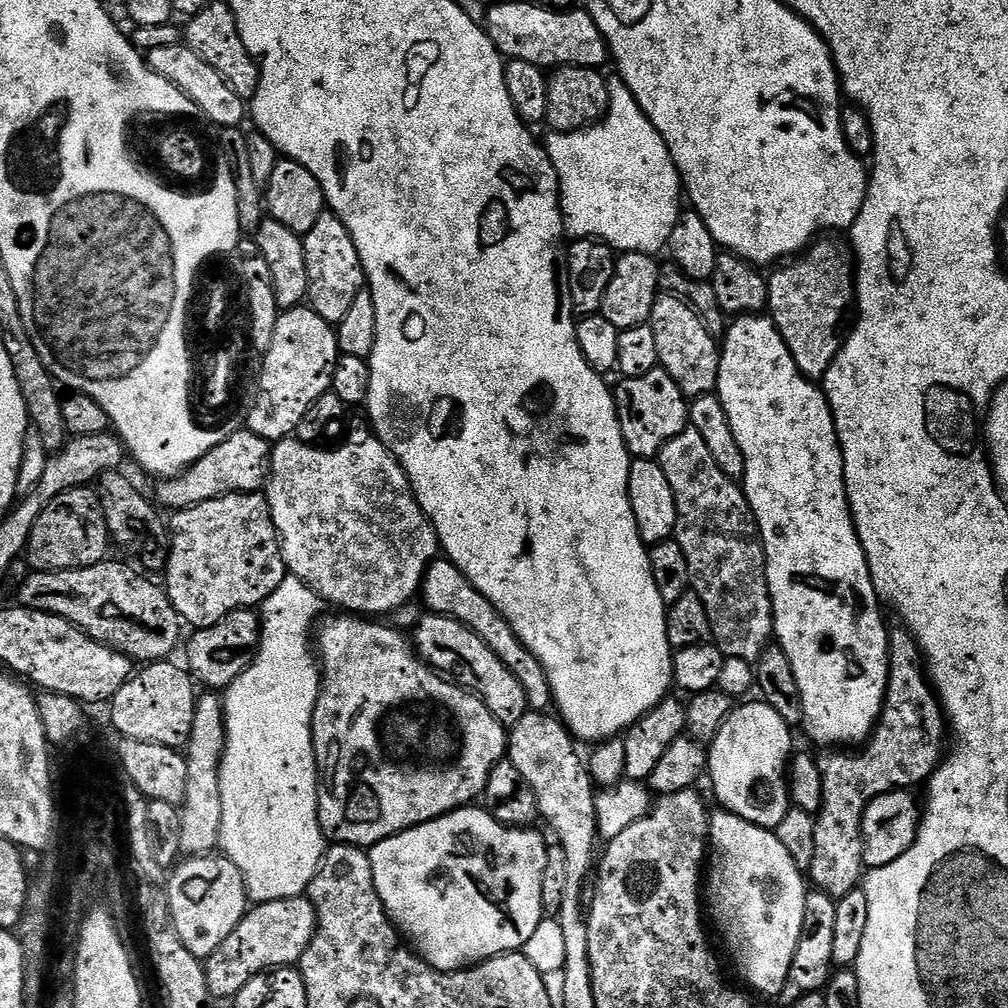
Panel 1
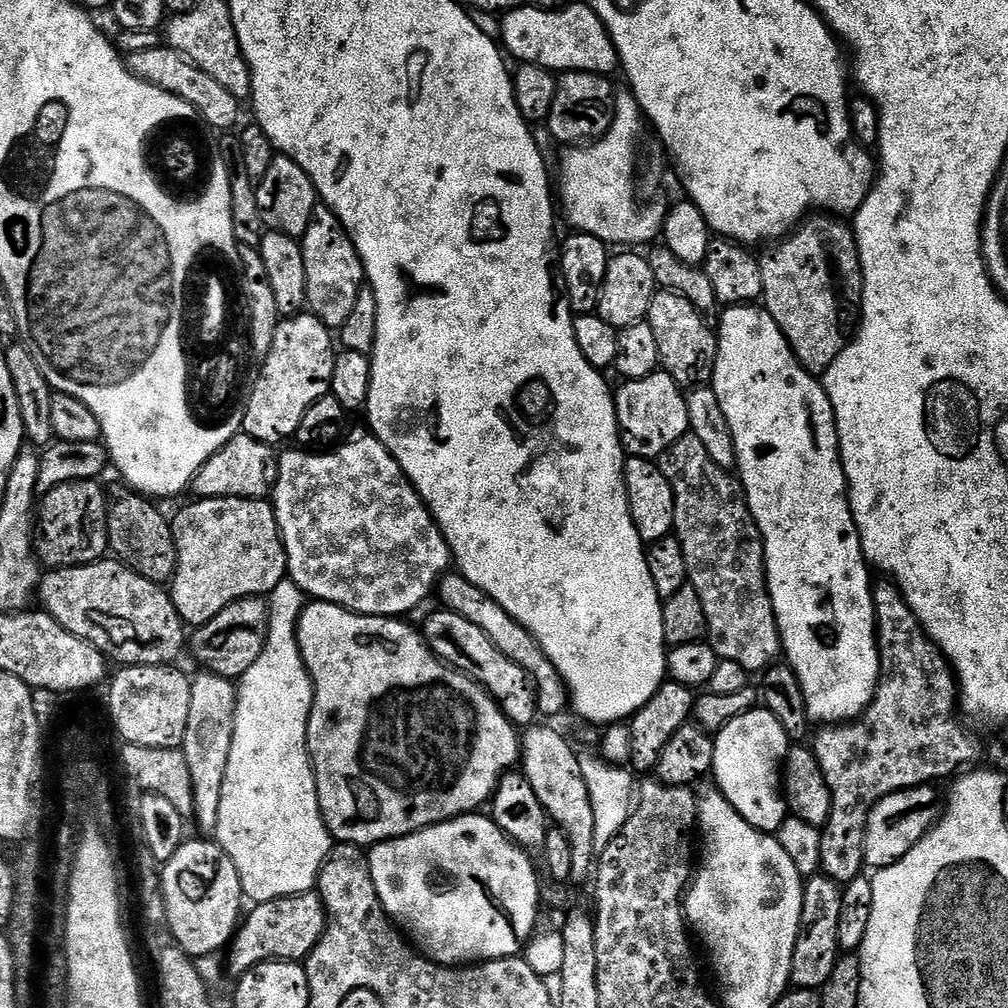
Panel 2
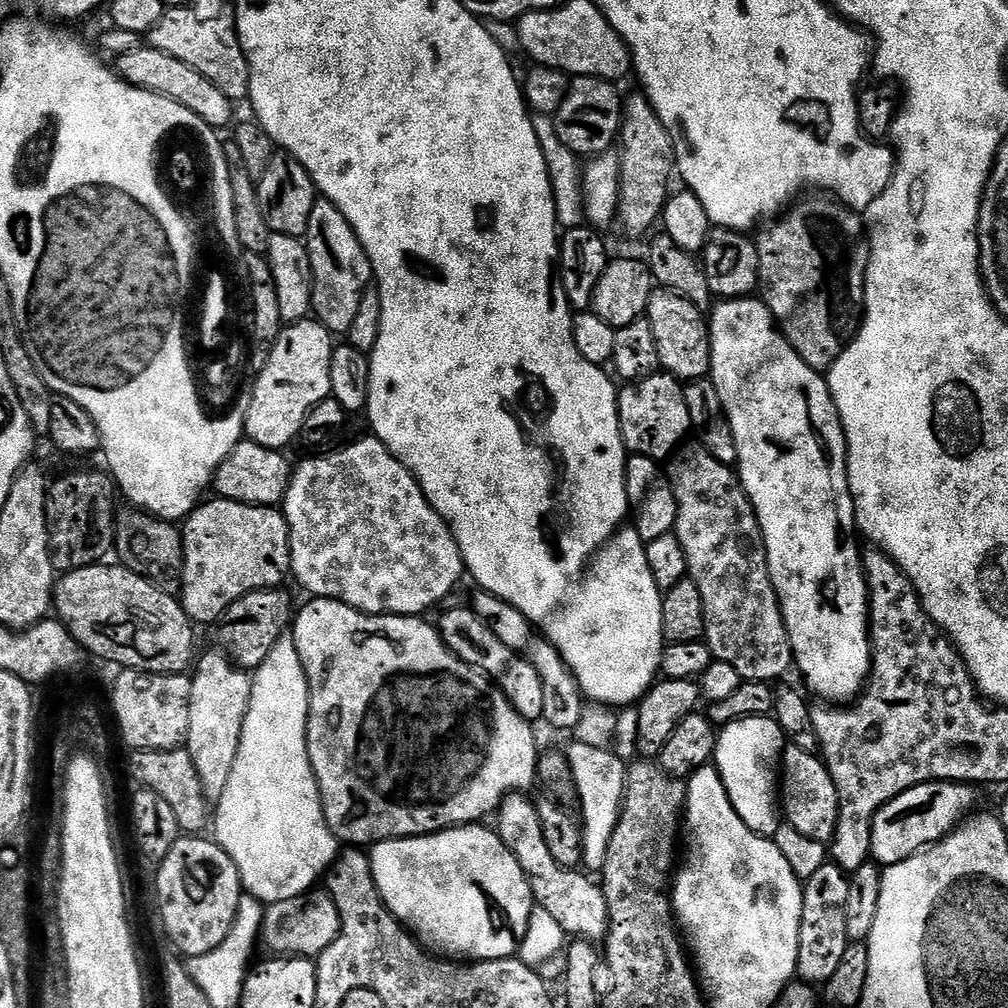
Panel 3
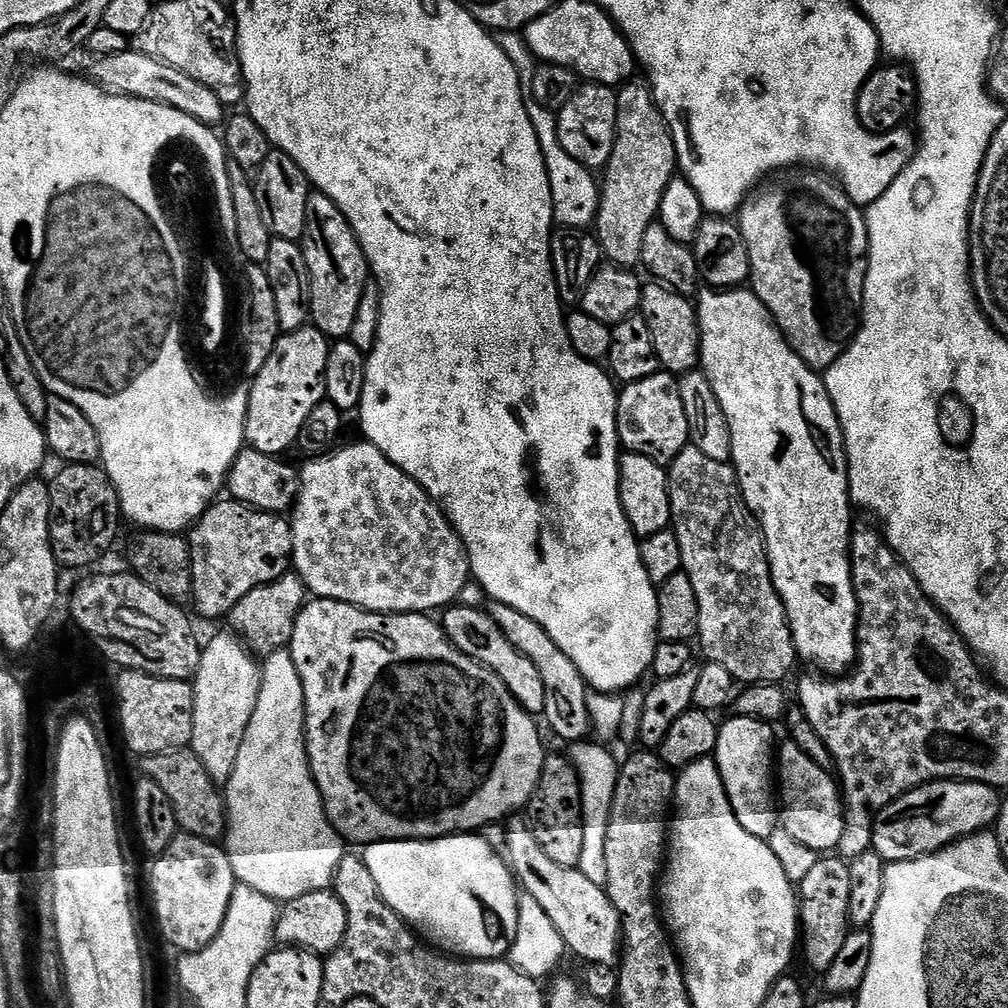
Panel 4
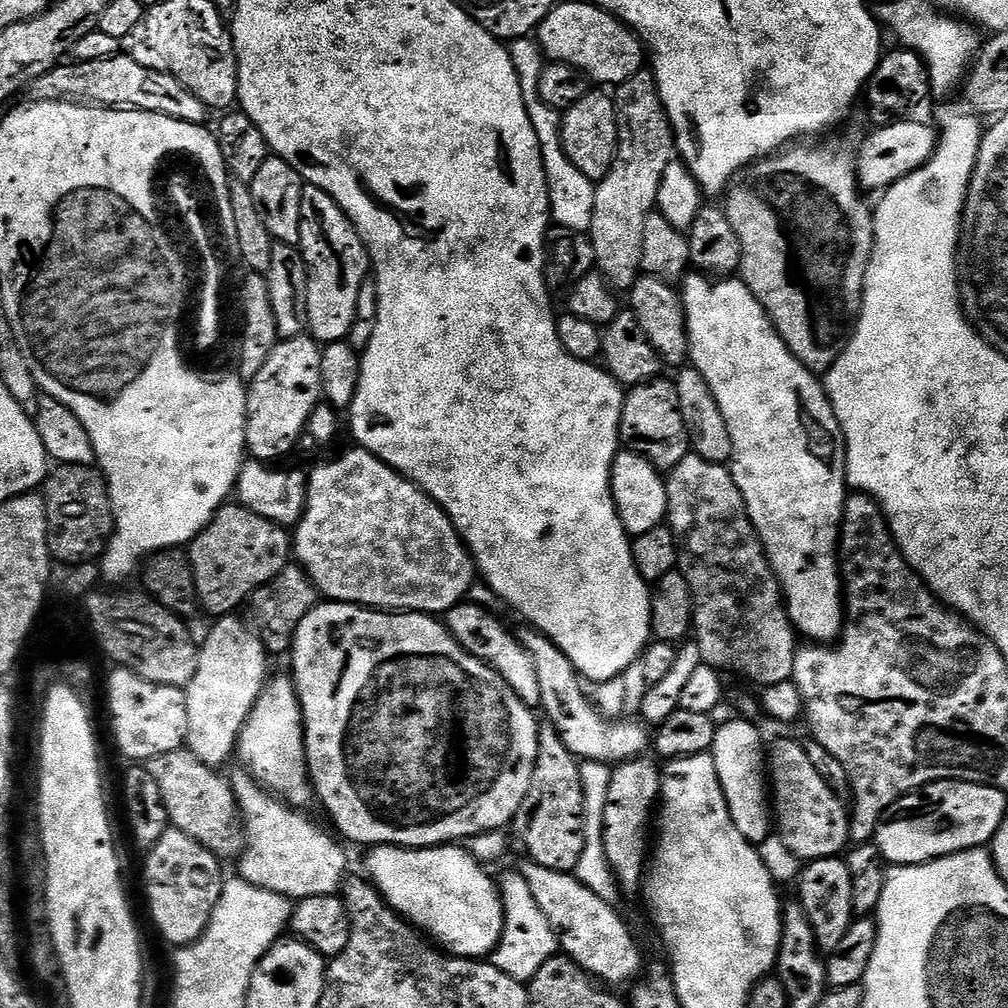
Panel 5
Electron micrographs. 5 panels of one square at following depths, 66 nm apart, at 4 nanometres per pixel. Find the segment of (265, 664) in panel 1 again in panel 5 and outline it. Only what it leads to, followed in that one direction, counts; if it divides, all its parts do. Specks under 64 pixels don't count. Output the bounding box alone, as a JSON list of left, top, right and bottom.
[230,774,348,902]

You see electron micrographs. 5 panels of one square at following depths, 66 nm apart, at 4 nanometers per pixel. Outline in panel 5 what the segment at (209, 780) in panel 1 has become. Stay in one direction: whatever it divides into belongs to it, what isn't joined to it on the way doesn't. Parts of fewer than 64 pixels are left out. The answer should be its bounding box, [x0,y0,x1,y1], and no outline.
[185,615,269,769]

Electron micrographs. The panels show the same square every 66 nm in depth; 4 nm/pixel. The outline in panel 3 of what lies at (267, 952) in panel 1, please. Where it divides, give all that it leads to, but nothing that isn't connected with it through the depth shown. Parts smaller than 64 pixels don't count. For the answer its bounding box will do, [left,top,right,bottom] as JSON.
[262,890,340,958]

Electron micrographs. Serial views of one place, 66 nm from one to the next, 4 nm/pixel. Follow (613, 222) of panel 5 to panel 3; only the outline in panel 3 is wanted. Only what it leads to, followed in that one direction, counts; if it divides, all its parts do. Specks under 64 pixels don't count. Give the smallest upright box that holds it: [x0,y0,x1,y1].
[618,94,674,237]

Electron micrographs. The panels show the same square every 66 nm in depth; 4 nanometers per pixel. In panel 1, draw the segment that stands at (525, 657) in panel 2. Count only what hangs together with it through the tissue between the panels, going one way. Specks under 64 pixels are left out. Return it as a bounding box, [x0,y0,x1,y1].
[419,558,553,712]

